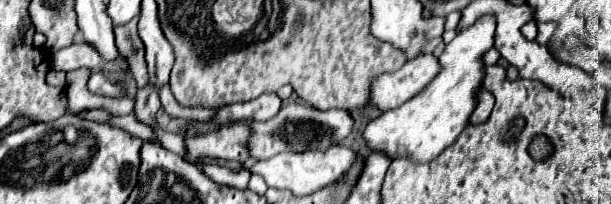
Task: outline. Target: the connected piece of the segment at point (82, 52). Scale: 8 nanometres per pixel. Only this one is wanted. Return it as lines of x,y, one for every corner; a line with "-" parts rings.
74,42
72,46
50,54
50,68
60,70
60,72
72,72
72,70
78,70
82,66
96,70
96,72
104,72
104,70
114,72
120,68
126,68
124,64
126,62
122,58
118,58
116,62
104,62
98,56
98,52
86,42

